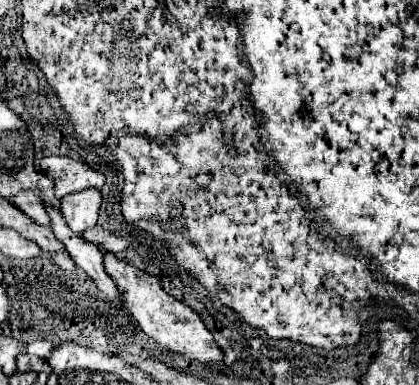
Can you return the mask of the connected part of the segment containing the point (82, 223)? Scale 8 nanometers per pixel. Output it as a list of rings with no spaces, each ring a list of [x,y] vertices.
[[[84,189],[74,195],[62,197],[62,215],[68,227],[76,233],[82,233],[98,223],[98,211],[102,205],[102,193],[98,189]]]

